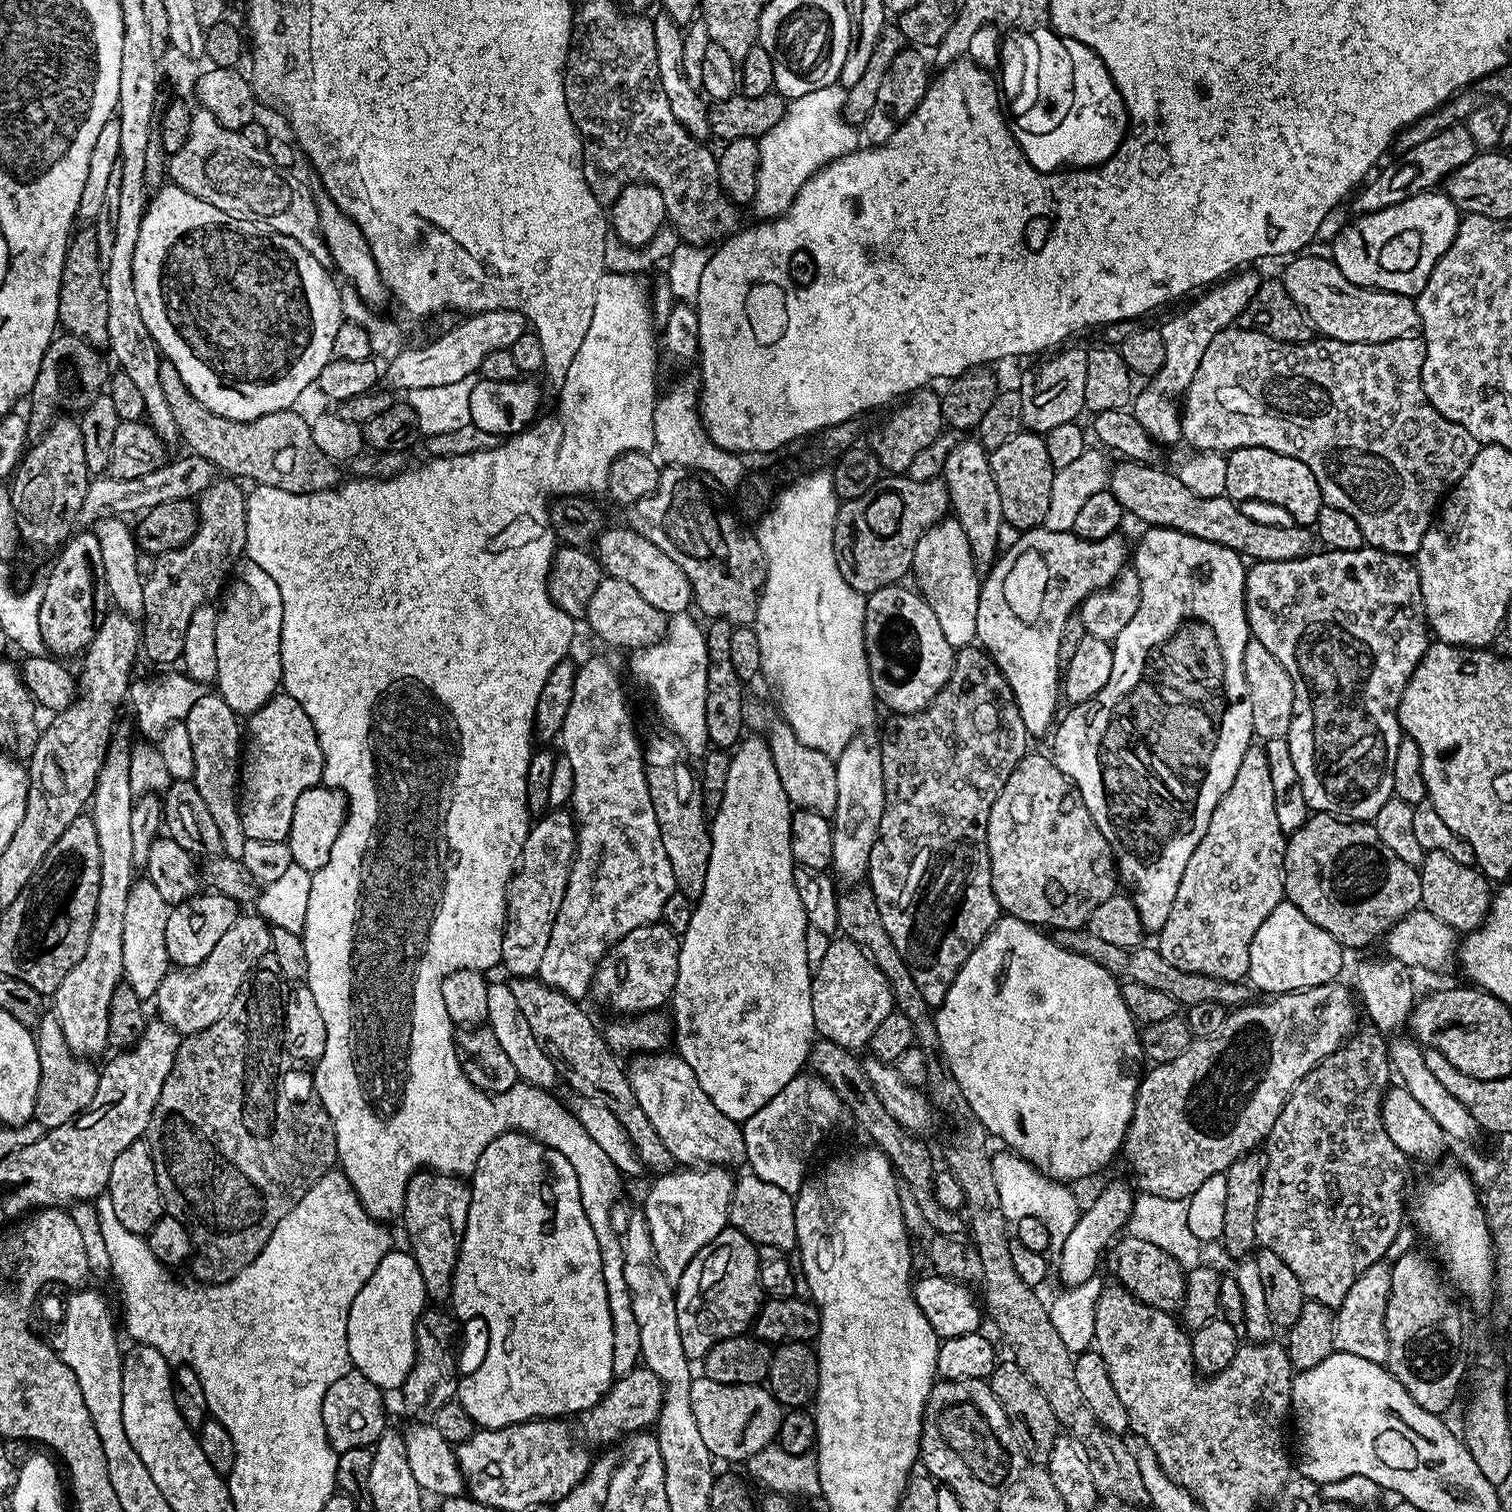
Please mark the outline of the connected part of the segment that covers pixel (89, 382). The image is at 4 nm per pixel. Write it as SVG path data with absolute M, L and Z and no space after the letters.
M57 334L52 337L50 346L42 358L42 366L38 370L38 378L34 378L34 386L30 393L32 409L27 409L29 437L39 438L47 432L63 408L76 408L87 405L90 392L84 388L100 390L107 385L110 379L108 372L109 361L100 357L99 347L87 344L82 338Z

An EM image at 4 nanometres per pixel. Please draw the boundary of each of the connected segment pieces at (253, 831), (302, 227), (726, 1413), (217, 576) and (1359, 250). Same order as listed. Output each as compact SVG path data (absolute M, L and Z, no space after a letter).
M287 694L271 696L246 720L246 743L238 781L238 803L244 839L284 842L290 834L294 804L302 790L317 787L324 779L324 755L310 722L310 714Z
M197 107L186 142L177 152L171 153L167 161L166 176L171 183L194 194L194 198L202 198L226 214L252 220L271 232L294 238L306 254L318 258L322 265L331 265L332 255L320 229L316 196L296 174L274 166L265 149L246 142L243 131L235 132L222 126L210 110Z
M701 1375L690 1386L690 1401L699 1433L717 1461L748 1461L776 1439L782 1406L767 1387L758 1384L723 1384Z
M218 478L200 493L196 533L182 547L159 553L152 573L149 576L147 573L144 580L142 652L148 655L152 664L172 664L180 660L182 638L186 638L190 614L194 614L198 606L215 601L221 595L230 566L241 559L246 542L248 501L245 489L239 486L235 479Z
M1429 190L1384 210L1357 215L1355 219L1337 234L1332 244L1330 256L1338 270L1363 288L1380 288L1383 292L1414 298L1454 242L1462 213L1443 191Z

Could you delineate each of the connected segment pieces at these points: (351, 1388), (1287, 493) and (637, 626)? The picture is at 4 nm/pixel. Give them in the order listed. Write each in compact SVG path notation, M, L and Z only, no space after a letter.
M349 1370L326 1390L326 1398L322 1398L322 1426L326 1430L326 1438L337 1454L346 1450L371 1448L376 1439L386 1431L384 1424L385 1393L366 1374Z
M1235 448L1227 453L1227 458L1226 495L1229 500L1261 500L1289 512L1297 525L1315 525L1320 509L1325 507L1324 495L1318 486L1318 478L1310 474L1310 466L1306 466L1306 462L1298 462L1298 458L1265 448Z
M608 576L601 580L598 590L594 590L594 598L590 598L586 623L592 627L592 632L600 640L608 644L621 644L624 648L639 650L649 644L656 644L664 638L670 623L665 613L654 610L630 582L622 582L618 578Z

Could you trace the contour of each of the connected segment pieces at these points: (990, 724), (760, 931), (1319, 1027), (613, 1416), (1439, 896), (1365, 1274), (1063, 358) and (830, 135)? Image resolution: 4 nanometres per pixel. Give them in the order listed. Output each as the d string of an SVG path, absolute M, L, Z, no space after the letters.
M969 646L959 649L955 653L952 673L942 686L942 690L932 699L927 708L920 712L902 712L887 717L888 725L884 733L878 736L880 757L882 758L882 778L886 790L886 806L882 814L882 826L878 830L878 838L874 842L874 850L870 850L870 862L866 883L872 889L874 898L878 902L878 914L882 914L882 926L886 926L886 934L890 934L890 942L902 954L902 962L910 970L910 978L914 978L914 986L922 990L922 998L926 998L929 1006L939 1006L946 998L958 970L970 958L970 954L980 945L982 938L990 934L1002 913L998 898L994 898L992 889L992 875L990 874L990 854L988 853L988 819L992 803L1002 794L1002 786L1006 786L1006 778L1018 766L1018 762L1030 751L1030 737L1026 726L1022 726L1022 714L1018 710L1018 702L998 666L992 657L979 646Z
M749 735L747 738L741 739L731 753L732 761L730 762L730 775L726 777L726 794L722 794L722 806L717 810L710 820L710 831L712 834L712 849L710 850L710 866L706 866L706 886L702 890L702 898L695 901L692 917L690 918L690 926L680 936L680 953L678 954L678 982L672 991L672 999L670 1001L671 1019L674 1021L674 1048L678 1055L686 1062L686 1066L690 1066L690 1070L694 1070L694 1078L698 1078L698 1086L702 1086L702 1090L706 1090L706 1098L710 1098L710 1102L714 1102L714 1106L718 1106L718 1110L722 1110L722 1114L726 1114L726 1118L737 1122L743 1122L750 1118L751 1115L758 1113L762 1107L775 1095L782 1091L783 1087L791 1082L794 1077L801 1075L802 1069L808 1063L808 1052L814 1043L814 1037L817 1035L814 1026L814 1010L812 1009L812 973L813 969L809 968L806 962L806 934L808 933L808 919L802 910L802 901L798 899L798 890L794 886L794 874L796 868L792 859L792 847L790 846L790 838L792 837L792 814L794 805L786 798L786 790L782 790L782 778L778 776L778 766L774 764L774 758L770 752L770 746L767 739Z
M1340 983L1276 994L1265 999L1268 1000L1265 1004L1249 1002L1237 1006L1225 1015L1222 1026L1218 1026L1214 1034L1193 1039L1192 1045L1182 1050L1174 1062L1149 1067L1149 1072L1147 1069L1141 1075L1134 1114L1122 1149L1122 1156L1132 1167L1135 1187L1141 1193L1187 1201L1206 1178L1214 1178L1219 1172L1227 1173L1235 1160L1267 1141L1294 1086L1298 1086L1314 1066L1342 1047L1357 1027L1357 1001L1356 1004L1352 1001L1347 986Z
M637 1366L634 1370L630 1370L630 1374L615 1377L608 1393L597 1404L579 1413L579 1435L589 1445L612 1444L623 1436L628 1438L641 1430L651 1429L662 1410L663 1396L664 1386L658 1375L648 1368Z
M1425 852L1418 871L1422 882L1421 905L1430 914L1434 914L1434 918L1446 922L1446 926L1456 929L1460 934L1474 932L1484 923L1488 917L1488 908L1492 905L1494 888L1479 868L1454 862L1450 854Z
M1382 1259L1374 1262L1374 1266L1368 1267L1367 1270L1362 1270L1358 1278L1354 1278L1354 1286L1350 1286L1346 1298L1342 1298L1339 1308L1335 1309L1334 1346L1336 1351L1366 1358L1366 1362L1387 1365L1386 1304L1390 1298L1391 1273L1391 1263Z
M1087 347L1068 348L1065 352L1058 353L1057 356L1049 355L1044 358L1049 358L1049 360L1041 362L1040 372L1034 373L1024 385L1019 385L1018 391L1022 398L1022 422L1027 431L1041 434L1049 432L1054 430L1054 426L1073 423L1077 419L1076 415L1085 411L1084 399L1088 351Z
M839 83L822 86L822 90L810 90L802 98L791 101L784 109L784 117L760 141L760 170L758 190L750 208L760 218L775 218L791 208L798 190L812 173L839 156L857 151L858 132L846 119L844 103L846 91Z

